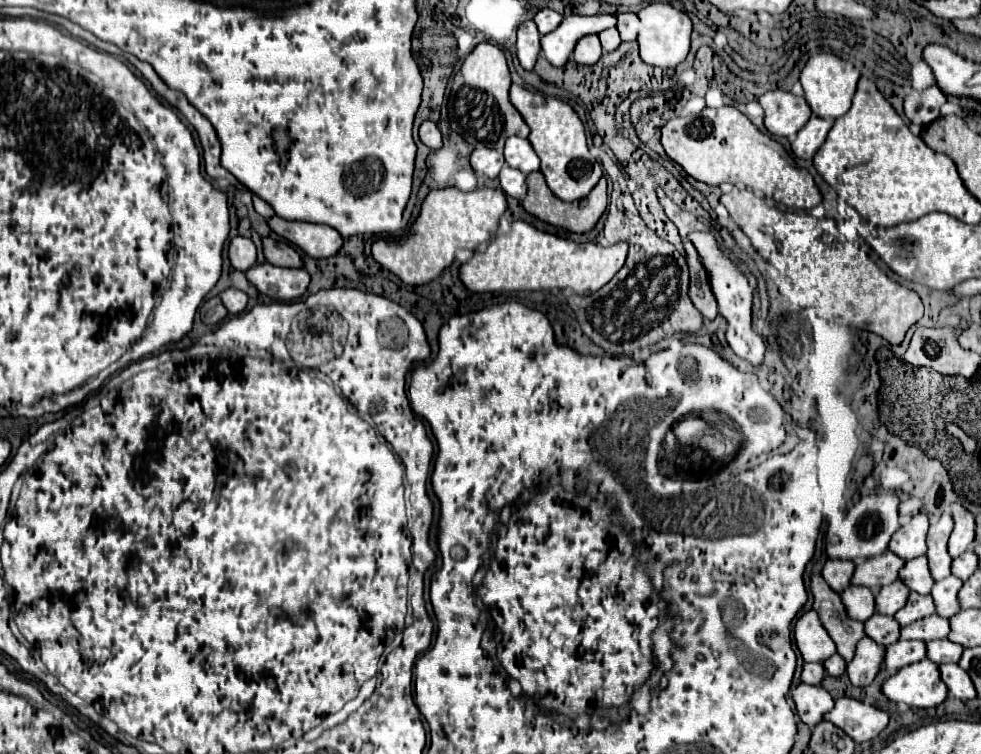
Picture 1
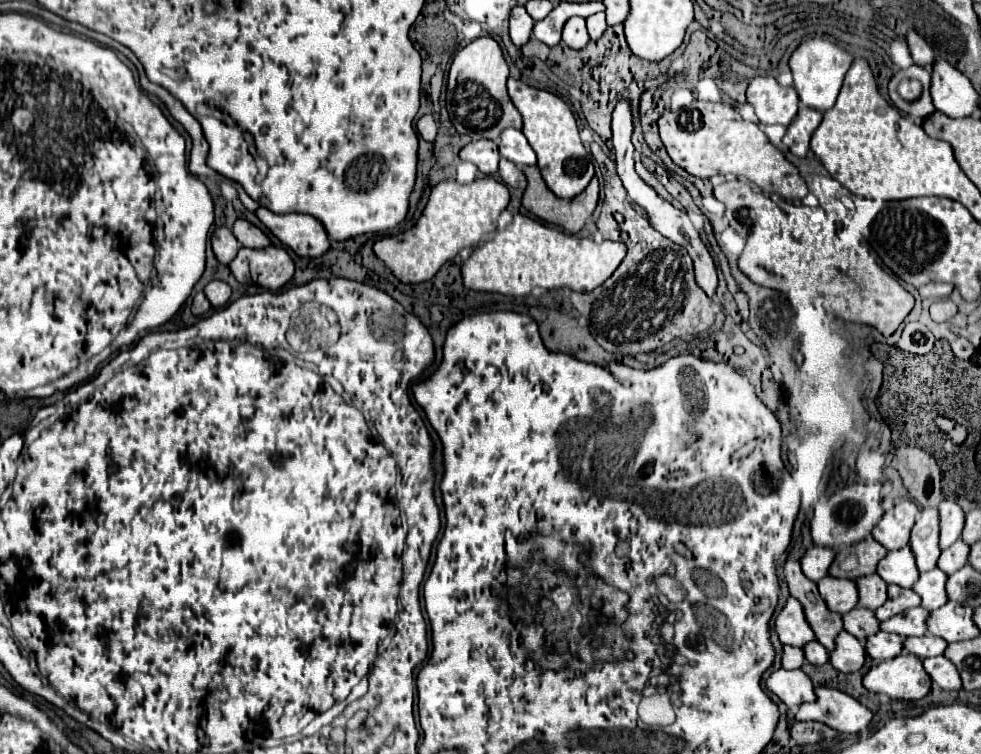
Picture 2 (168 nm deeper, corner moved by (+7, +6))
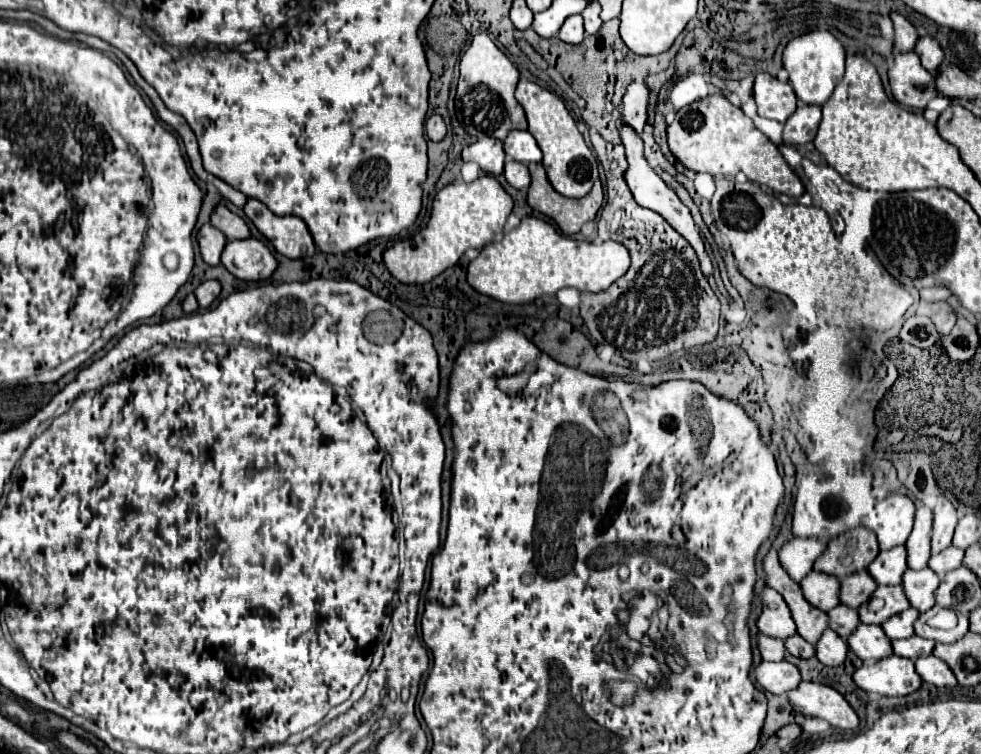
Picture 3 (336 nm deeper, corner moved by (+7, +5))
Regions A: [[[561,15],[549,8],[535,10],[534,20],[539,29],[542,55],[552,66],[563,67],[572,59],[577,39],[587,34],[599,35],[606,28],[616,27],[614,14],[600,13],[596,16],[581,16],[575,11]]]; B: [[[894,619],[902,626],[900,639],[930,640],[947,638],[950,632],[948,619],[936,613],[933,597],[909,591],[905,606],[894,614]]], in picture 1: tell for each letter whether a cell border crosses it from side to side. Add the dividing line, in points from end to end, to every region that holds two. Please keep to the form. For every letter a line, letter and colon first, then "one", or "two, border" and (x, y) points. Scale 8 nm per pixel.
A: two, border (565, 15), (552, 30), (540, 35)
B: two, border (936, 613), (916, 619), (902, 627)

